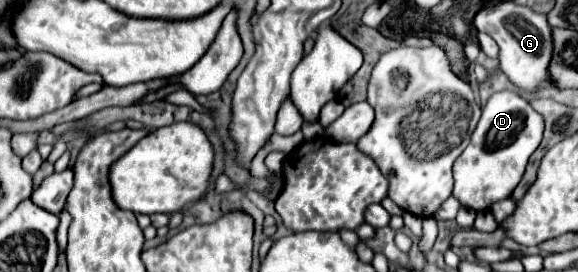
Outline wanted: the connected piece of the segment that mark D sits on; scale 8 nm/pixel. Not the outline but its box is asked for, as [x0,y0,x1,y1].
[454,91,544,211]

